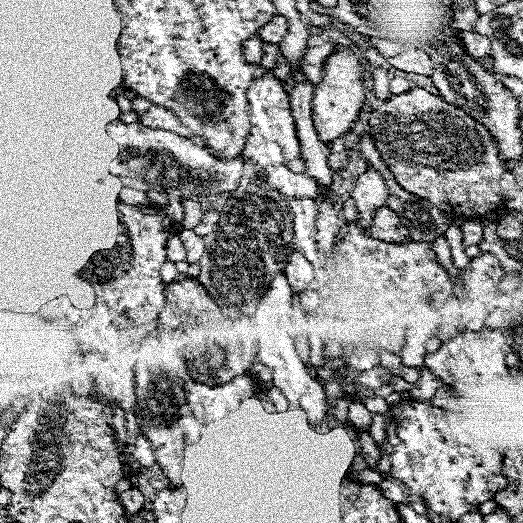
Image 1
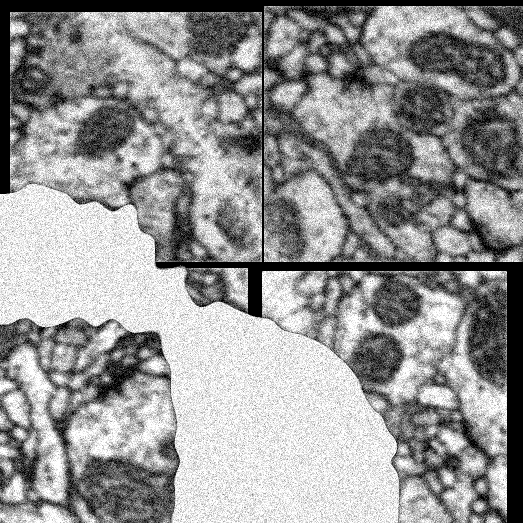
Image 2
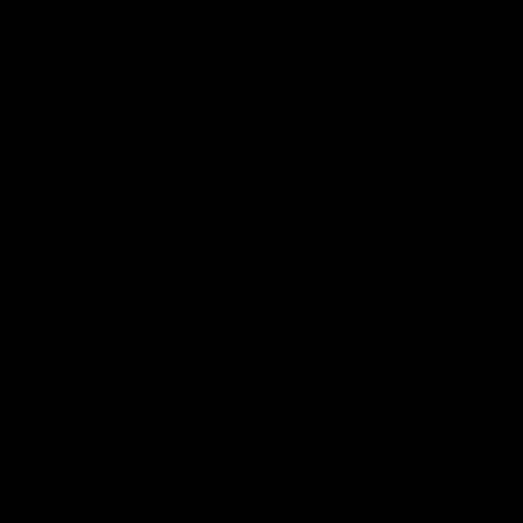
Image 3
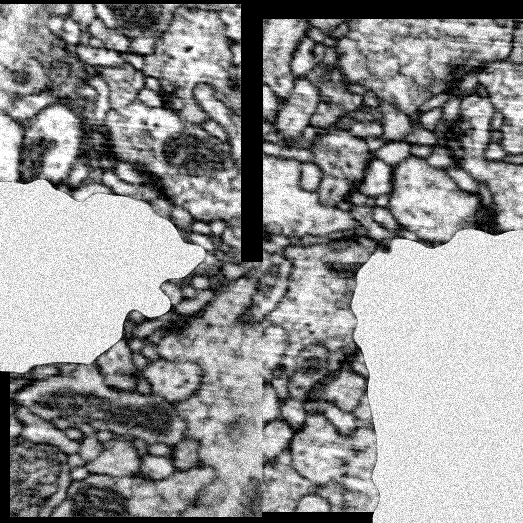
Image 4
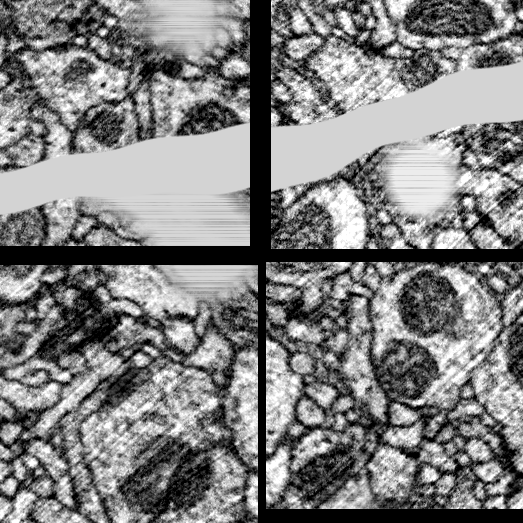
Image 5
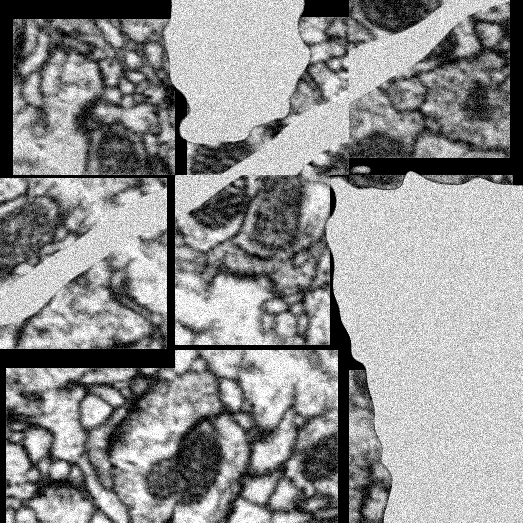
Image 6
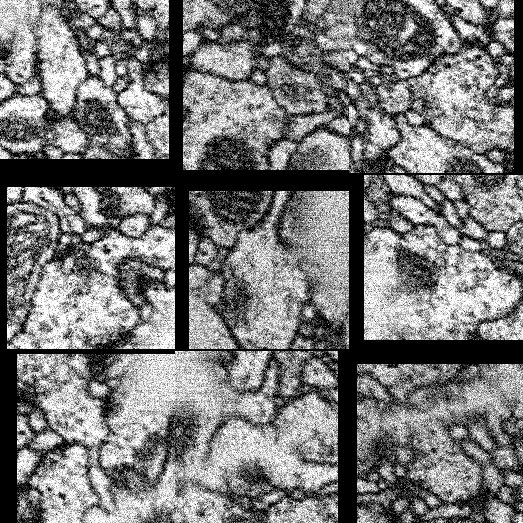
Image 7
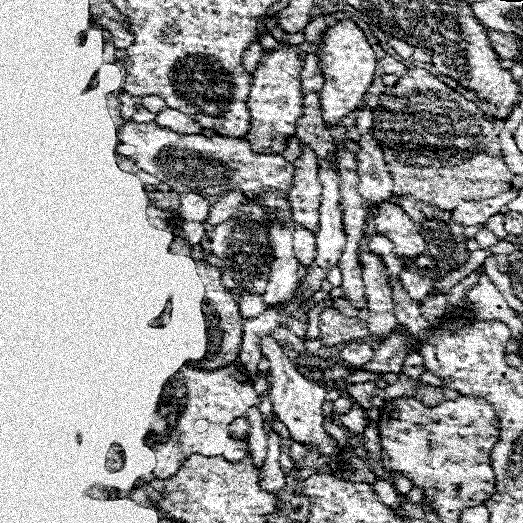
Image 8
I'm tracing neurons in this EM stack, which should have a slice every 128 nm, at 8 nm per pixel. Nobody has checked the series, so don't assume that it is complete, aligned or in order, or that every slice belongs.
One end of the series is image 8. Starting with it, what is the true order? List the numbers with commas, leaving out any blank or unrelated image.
8, 1, 4, 7, 6, 5, 2

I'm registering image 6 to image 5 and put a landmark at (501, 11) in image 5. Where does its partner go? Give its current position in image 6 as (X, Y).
(481, 41)

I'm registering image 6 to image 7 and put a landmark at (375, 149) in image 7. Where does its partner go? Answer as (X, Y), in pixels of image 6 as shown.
(381, 140)

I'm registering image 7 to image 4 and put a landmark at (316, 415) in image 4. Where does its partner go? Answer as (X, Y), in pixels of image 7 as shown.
(71, 427)

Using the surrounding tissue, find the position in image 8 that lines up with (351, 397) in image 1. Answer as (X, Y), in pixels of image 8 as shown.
(343, 398)

